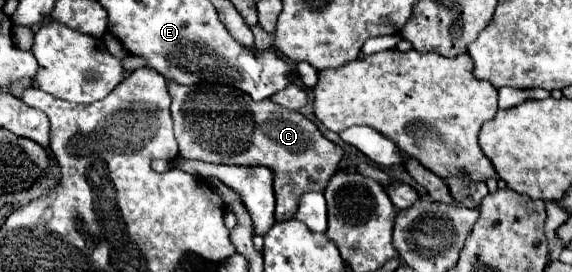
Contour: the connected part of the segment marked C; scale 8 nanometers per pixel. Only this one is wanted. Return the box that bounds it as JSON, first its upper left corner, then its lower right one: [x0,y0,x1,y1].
[167,80,341,220]

